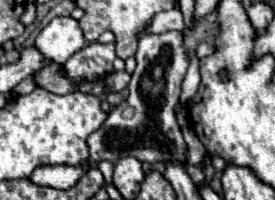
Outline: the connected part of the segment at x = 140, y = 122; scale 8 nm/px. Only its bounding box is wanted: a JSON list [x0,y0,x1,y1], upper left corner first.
[87,31,189,163]

